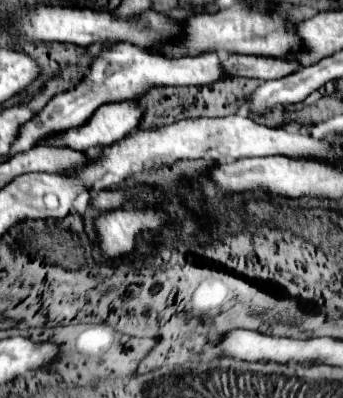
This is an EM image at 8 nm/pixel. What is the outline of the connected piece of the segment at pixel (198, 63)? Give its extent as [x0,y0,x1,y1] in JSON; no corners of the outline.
[19,42,223,152]

